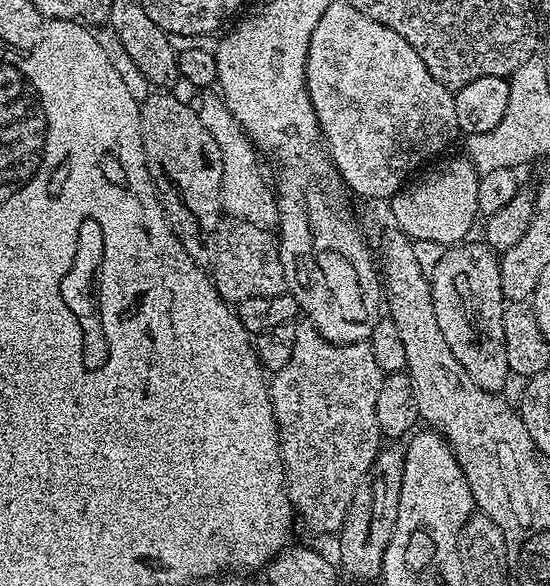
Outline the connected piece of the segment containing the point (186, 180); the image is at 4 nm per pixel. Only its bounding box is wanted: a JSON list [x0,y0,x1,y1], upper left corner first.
[140,91,223,267]

